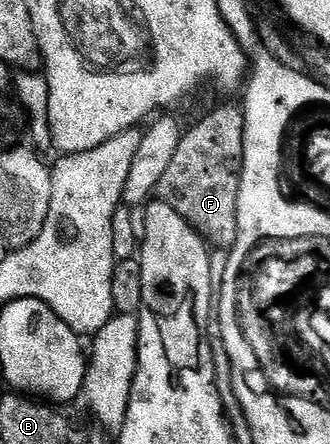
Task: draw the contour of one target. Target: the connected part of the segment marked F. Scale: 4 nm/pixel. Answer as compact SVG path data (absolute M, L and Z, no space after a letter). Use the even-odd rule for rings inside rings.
M241 105L218 106L206 114L194 127L182 135L180 144L173 147L170 163L165 163L162 178L158 181L157 197L166 202L189 224L215 251L233 251L238 235L238 197L244 156L244 116Z

